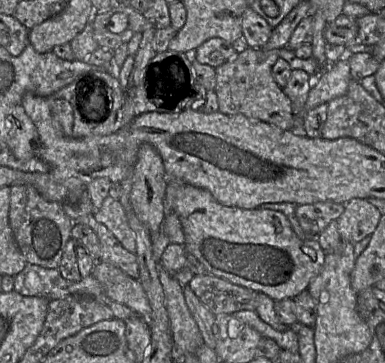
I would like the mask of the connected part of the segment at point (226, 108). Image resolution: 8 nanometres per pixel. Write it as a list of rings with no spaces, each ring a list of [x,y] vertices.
[[[238,44],[238,54],[215,68],[218,98],[218,111],[224,114],[243,114],[283,130],[294,129],[295,114],[291,101],[272,76],[272,66],[279,58],[278,49],[250,48],[247,44]]]

